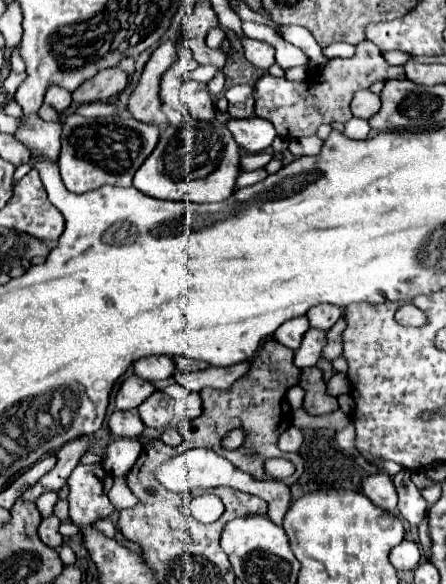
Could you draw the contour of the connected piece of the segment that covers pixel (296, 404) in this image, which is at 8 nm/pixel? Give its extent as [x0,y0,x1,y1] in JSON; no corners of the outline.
[286,386,304,410]

